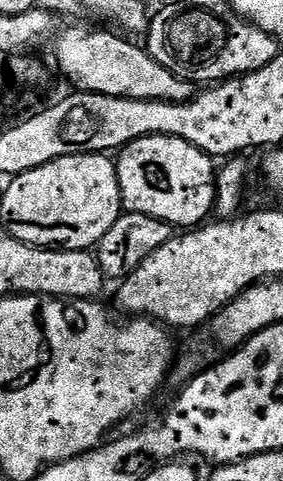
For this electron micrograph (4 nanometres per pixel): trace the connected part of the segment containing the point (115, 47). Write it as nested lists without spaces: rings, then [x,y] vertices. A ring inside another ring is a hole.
[[[74,24],[54,40],[54,60],[59,70],[74,83],[77,91],[173,104],[183,104],[195,96],[196,85],[193,80],[180,78],[172,74],[172,70],[160,66],[160,62],[156,62],[156,58],[152,58],[141,43],[117,31],[102,28],[85,28],[82,24]]]

